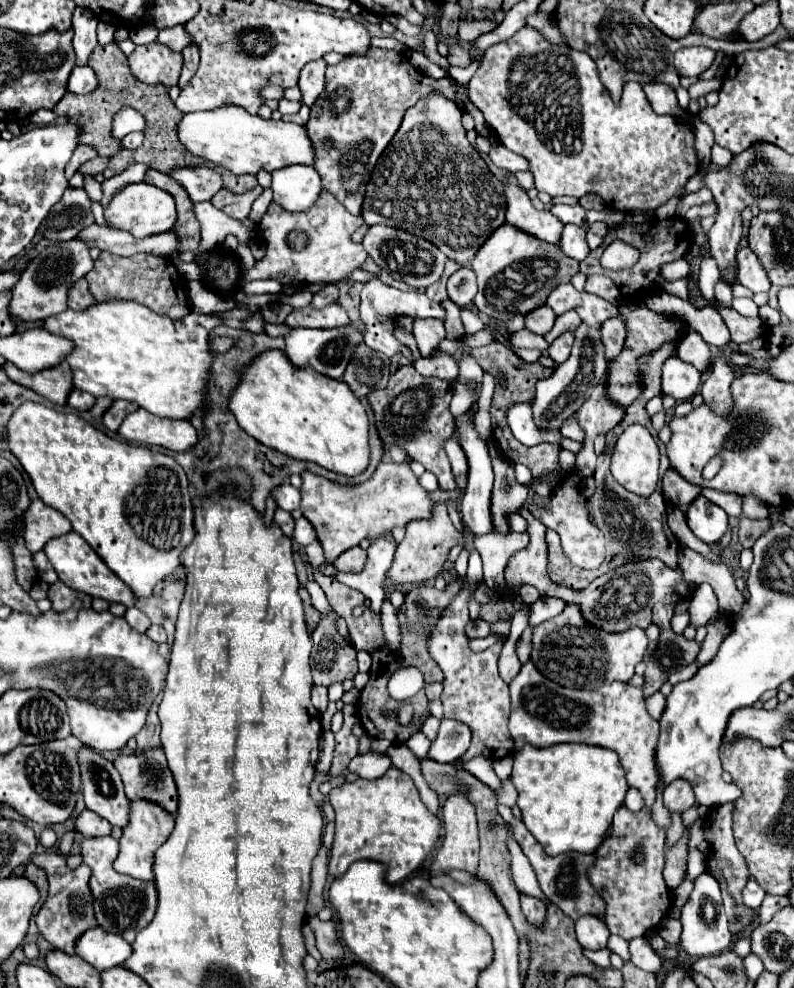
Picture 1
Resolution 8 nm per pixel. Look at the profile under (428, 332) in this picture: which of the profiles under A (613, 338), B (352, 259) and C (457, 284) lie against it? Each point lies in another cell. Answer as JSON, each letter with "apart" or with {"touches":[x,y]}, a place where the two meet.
{"A":"apart","B":"apart","C":"apart"}

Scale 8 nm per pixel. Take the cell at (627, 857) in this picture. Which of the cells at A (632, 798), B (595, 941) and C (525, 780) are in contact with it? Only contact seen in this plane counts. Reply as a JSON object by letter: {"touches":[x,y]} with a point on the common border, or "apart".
{"A":{"touches":[631,810]},"B":{"touches":[606,925]},"C":{"touches":[614,813]}}

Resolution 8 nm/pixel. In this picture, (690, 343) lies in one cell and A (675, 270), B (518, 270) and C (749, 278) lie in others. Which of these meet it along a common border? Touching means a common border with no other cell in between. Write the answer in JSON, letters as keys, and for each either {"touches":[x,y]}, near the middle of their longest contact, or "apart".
{"A":"apart","B":"apart","C":"apart"}

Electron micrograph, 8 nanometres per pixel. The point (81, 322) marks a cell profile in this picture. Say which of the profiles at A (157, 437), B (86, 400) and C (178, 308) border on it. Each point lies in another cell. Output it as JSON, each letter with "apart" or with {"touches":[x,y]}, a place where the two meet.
{"A":{"touches":[162,417]},"B":{"touches":[85,391]},"C":{"touches":[144,306]}}

